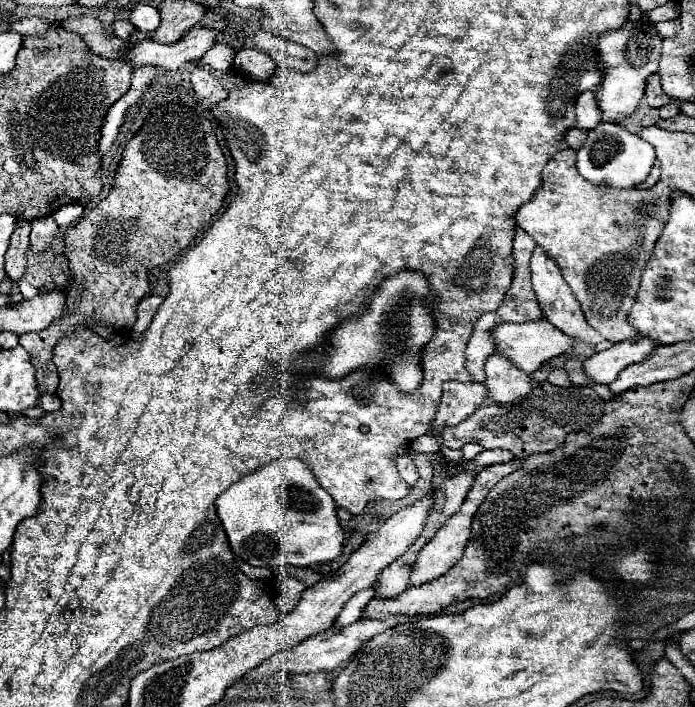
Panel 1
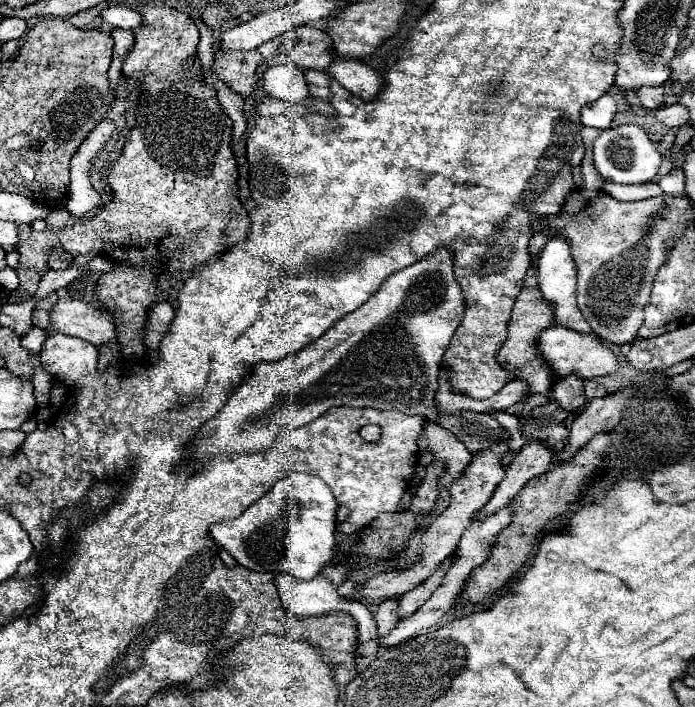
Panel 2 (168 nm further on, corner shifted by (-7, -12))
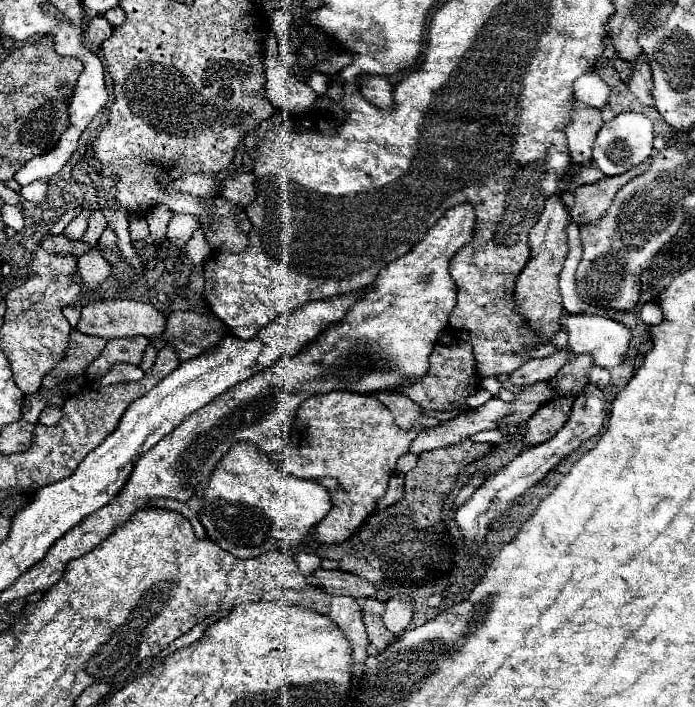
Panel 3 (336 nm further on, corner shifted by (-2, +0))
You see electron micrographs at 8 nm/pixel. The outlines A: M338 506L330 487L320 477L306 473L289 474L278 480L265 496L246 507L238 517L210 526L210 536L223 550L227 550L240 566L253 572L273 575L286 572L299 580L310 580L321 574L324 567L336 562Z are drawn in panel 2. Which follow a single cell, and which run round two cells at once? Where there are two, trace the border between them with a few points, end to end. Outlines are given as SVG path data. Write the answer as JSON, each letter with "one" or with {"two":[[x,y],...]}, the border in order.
{"A":"one"}

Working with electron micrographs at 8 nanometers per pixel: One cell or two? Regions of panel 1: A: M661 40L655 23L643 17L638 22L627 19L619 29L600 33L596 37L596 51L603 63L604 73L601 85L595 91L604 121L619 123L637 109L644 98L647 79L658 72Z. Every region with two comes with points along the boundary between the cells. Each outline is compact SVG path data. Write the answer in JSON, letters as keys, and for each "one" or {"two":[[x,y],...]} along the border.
{"A":"one"}

